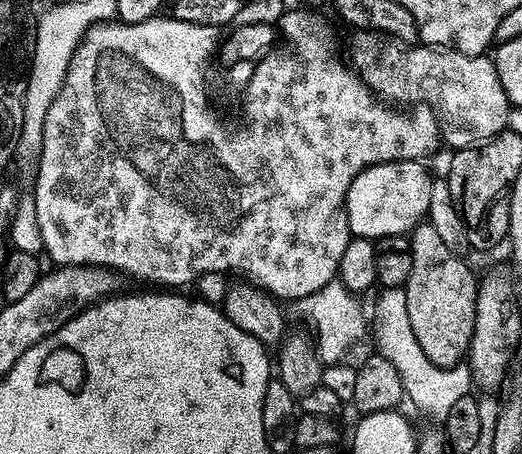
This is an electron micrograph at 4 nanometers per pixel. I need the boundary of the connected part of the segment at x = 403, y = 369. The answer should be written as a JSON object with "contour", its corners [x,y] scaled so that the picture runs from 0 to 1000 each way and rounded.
{"contour":[[[730,637],[726,648],[716,674],[718,769],[726,782],[753,800],[770,835],[780,883],[785,890],[789,885],[808,910],[828,916],[835,930],[847,930],[864,896],[902,866],[902,813],[885,797],[862,811],[847,811],[824,797],[824,789],[816,786],[808,762],[803,760],[793,727],[787,725],[774,637]]]}

